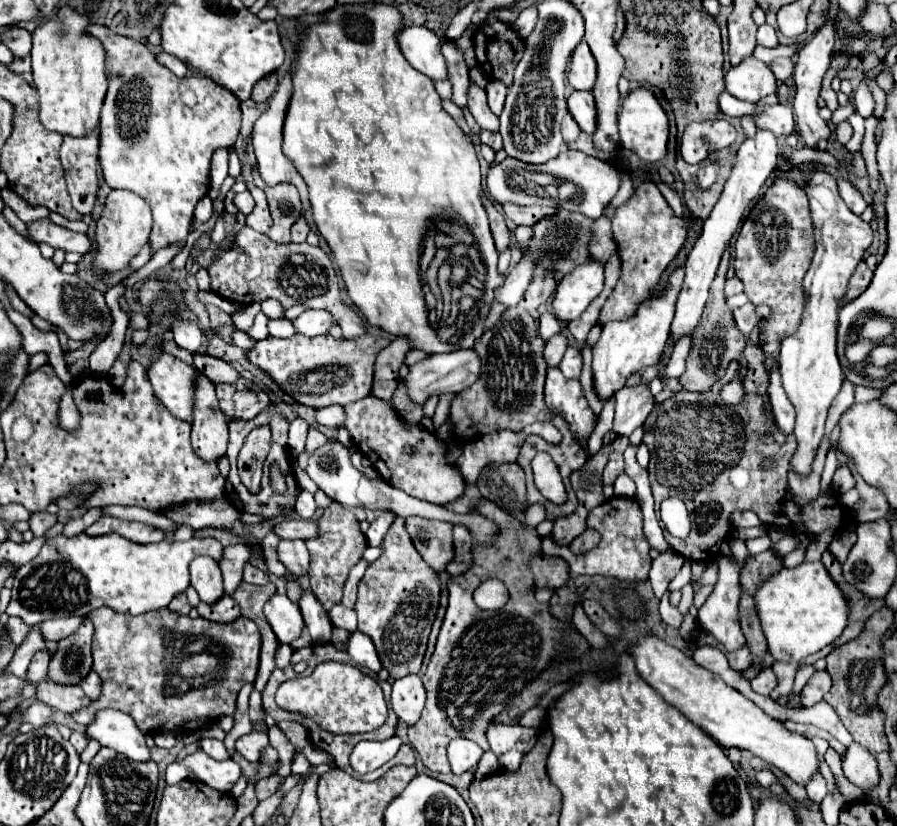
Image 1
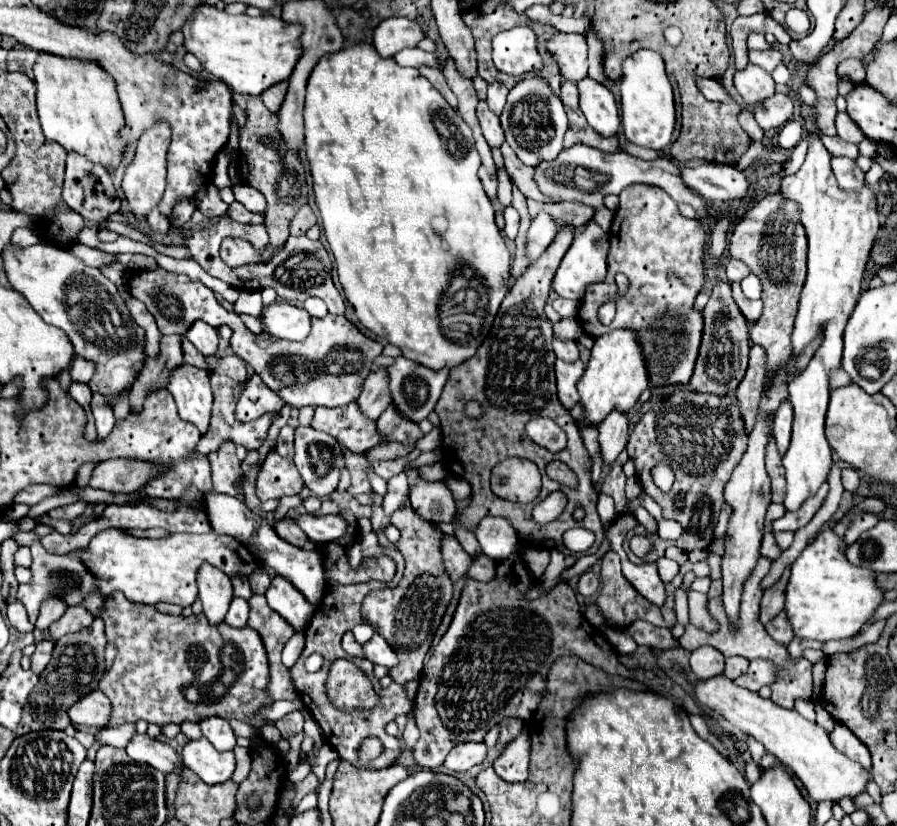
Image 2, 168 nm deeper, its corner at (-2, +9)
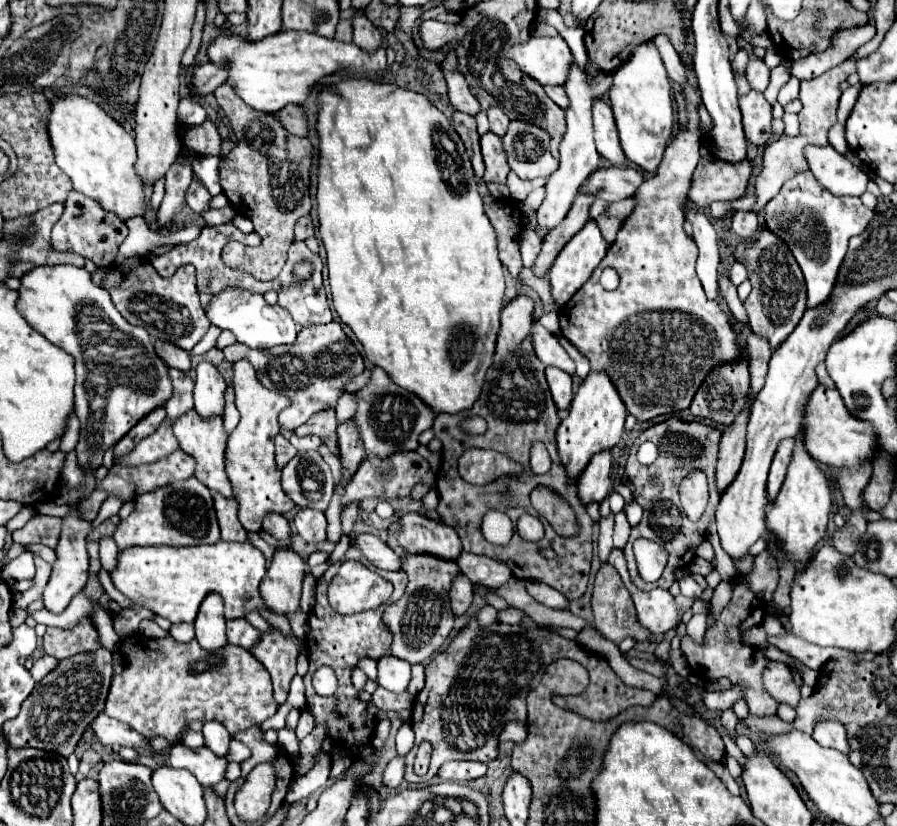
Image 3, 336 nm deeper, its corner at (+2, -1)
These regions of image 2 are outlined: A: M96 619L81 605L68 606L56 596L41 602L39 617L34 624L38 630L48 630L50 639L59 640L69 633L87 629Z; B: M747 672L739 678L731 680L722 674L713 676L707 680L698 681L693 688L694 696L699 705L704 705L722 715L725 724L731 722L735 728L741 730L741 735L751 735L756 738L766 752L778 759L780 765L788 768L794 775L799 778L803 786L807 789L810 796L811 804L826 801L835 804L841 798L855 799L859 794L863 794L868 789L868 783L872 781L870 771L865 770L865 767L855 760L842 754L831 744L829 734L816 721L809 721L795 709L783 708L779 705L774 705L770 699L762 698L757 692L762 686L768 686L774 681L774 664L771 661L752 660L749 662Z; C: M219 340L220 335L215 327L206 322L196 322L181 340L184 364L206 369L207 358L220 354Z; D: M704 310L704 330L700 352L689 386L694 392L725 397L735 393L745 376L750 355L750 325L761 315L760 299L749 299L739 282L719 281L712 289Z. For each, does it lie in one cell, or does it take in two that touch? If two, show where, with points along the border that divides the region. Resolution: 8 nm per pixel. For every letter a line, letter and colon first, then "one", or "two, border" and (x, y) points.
A: two, border (70, 607), (58, 618), (48, 629)
B: two, border (731, 681), (741, 688), (756, 692)
C: two, border (184, 337), (196, 348), (206, 359)
D: two, border (730, 283), (732, 299), (749, 325)

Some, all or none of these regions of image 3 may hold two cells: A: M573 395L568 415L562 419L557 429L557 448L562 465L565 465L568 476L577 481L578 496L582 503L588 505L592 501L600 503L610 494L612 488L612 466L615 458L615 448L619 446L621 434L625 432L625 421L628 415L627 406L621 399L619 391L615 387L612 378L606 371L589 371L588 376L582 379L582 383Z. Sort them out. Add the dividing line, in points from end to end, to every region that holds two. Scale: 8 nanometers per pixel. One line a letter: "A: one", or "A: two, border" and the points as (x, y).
A: two, border (614, 448), (607, 447), (596, 452), (580, 472), (577, 479)

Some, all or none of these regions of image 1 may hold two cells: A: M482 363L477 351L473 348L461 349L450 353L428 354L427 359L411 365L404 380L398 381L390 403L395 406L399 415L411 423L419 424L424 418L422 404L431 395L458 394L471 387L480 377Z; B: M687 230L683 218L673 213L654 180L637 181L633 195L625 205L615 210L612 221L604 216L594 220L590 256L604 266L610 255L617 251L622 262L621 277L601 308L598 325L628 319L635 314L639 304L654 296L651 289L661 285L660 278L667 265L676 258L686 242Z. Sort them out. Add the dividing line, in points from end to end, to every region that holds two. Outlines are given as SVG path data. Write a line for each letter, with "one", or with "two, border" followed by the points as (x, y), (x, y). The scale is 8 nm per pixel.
A: two, border (404, 380), (409, 396), (421, 405)
B: two, border (612, 221), (611, 230), (618, 251)

